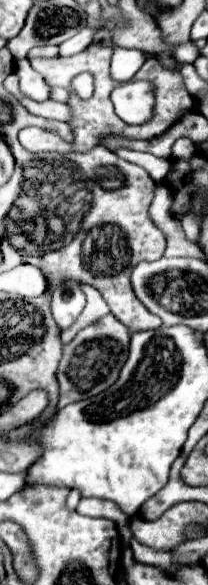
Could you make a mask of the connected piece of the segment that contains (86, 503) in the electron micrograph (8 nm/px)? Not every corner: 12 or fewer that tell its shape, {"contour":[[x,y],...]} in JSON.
{"contour":[[80,499],[76,511],[112,519],[122,539],[132,537],[128,519],[110,501]]}

